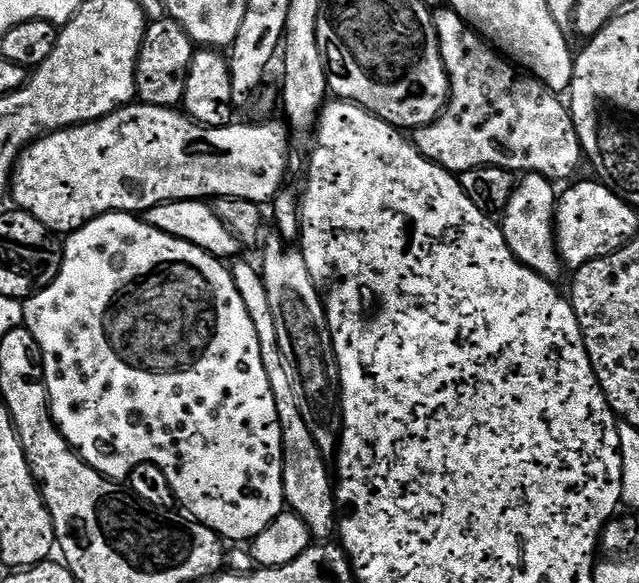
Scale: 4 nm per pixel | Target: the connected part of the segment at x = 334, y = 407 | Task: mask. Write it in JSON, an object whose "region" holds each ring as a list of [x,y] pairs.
{"region":[[[276,235],[266,241],[263,242],[262,272],[266,295],[270,298],[270,311],[274,311],[278,347],[282,347],[282,359],[286,359],[290,383],[294,383],[294,399],[298,399],[298,411],[302,411],[302,419],[306,419],[306,427],[310,427],[310,435],[314,435],[318,451],[322,451],[324,458],[332,459],[340,448],[340,435],[344,431],[344,409],[340,405],[340,368],[332,346],[326,305],[310,279],[306,259],[299,248],[289,247]]]}

